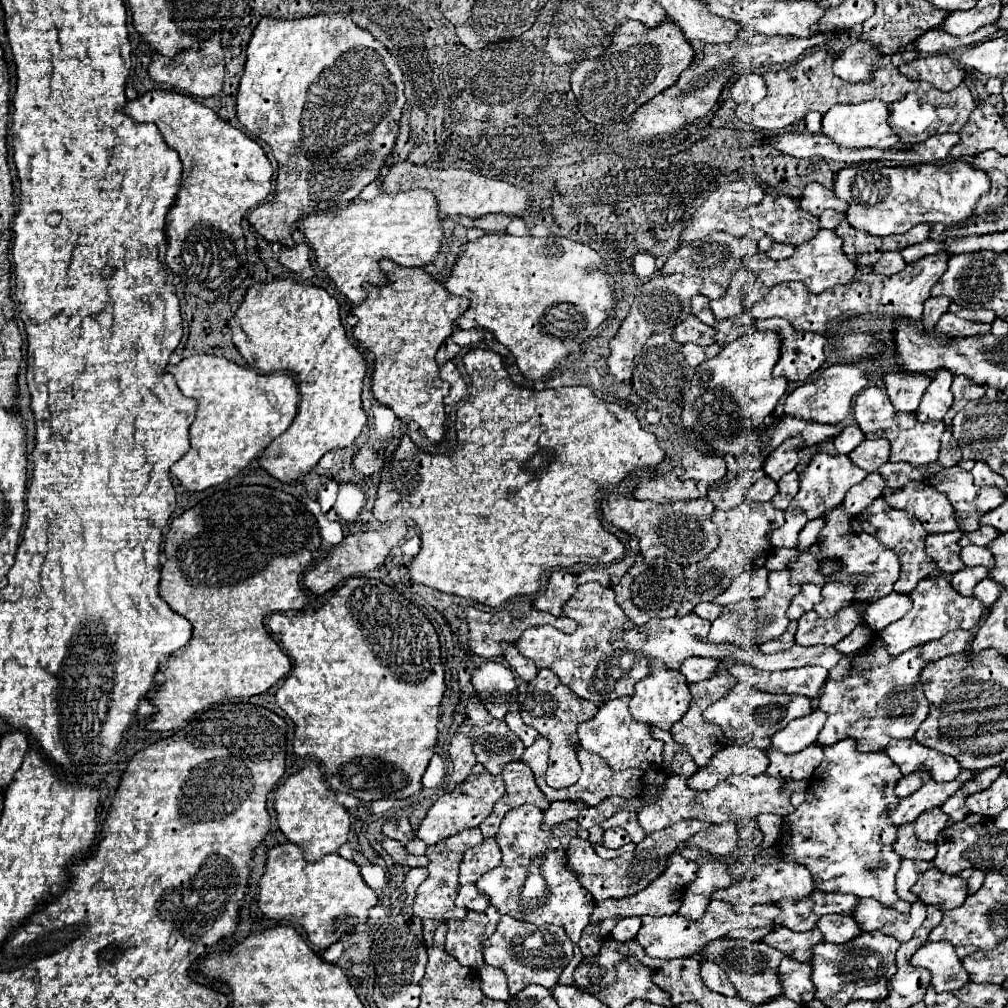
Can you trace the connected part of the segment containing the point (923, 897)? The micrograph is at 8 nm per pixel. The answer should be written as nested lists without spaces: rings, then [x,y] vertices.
[[[930,867],[912,887],[920,901],[928,905],[940,905],[942,911],[960,907],[966,901],[966,881],[958,875],[946,875]]]

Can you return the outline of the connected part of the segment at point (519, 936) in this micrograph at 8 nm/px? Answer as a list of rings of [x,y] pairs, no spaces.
[[[502,915],[494,935],[486,941],[486,965],[498,967],[508,977],[510,995],[516,995],[530,983],[538,983],[542,987],[552,987],[566,965],[572,961],[572,941],[566,931],[558,925],[532,925],[526,921],[512,919],[510,915]]]

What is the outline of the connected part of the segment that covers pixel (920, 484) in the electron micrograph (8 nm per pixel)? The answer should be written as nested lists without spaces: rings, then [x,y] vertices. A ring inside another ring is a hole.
[[[908,481],[902,489],[884,489],[882,497],[890,507],[916,515],[928,533],[960,531],[956,511],[948,497],[926,481]]]

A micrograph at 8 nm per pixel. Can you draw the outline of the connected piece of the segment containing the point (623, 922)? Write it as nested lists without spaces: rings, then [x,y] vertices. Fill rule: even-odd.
[[[628,917],[626,919],[621,919],[616,924],[616,927],[612,929],[612,937],[616,941],[630,941],[636,937],[638,929],[641,927],[640,917]]]

